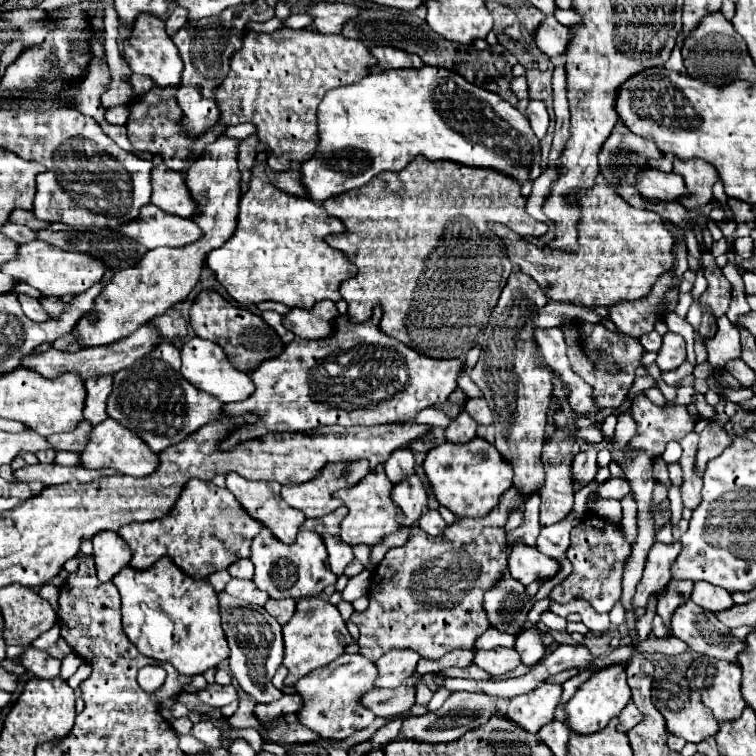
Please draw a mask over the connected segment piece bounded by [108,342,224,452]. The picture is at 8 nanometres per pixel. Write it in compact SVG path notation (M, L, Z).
M170 342L154 348L130 368L114 374L114 390L108 398L108 416L118 418L138 434L154 452L162 452L222 416L224 404L192 386L180 374L180 352Z

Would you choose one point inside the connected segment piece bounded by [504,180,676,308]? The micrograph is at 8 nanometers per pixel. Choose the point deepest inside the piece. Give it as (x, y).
(623, 250)

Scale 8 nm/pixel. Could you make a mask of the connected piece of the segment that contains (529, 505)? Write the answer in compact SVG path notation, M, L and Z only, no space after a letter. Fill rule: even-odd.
M534 496L534 498L528 498L526 504L524 504L524 522L522 526L518 526L516 530L508 532L506 538L508 538L508 548L516 542L524 542L528 546L534 546L536 544L536 538L540 534L540 522L538 522L538 506L540 506L540 498Z

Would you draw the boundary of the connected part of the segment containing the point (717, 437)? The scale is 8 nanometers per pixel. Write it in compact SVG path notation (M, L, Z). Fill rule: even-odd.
M718 422L708 424L708 428L700 434L700 442L698 442L696 464L694 464L696 474L702 476L706 464L708 464L708 460L720 456L732 442L734 442L734 438L728 436L728 432L724 430L722 424L718 424Z

